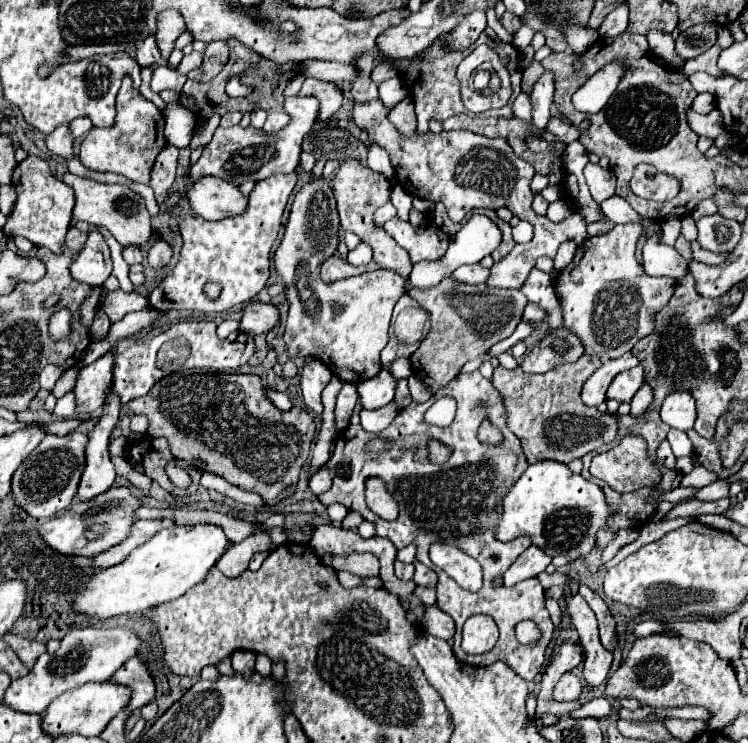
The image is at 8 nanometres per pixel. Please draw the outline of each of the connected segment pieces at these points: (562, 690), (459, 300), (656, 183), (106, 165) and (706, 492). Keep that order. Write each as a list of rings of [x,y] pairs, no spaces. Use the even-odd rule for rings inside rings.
[[[565,673],[559,681],[557,681],[557,685],[555,685],[555,689],[553,689],[553,697],[557,699],[557,701],[577,701],[579,697],[581,697],[581,681],[579,681],[579,677],[577,675],[573,675],[573,673]]]
[[[447,275],[437,287],[425,291],[409,291],[409,295],[431,315],[431,331],[411,355],[413,375],[431,391],[439,391],[455,379],[461,367],[489,351],[497,341],[511,335],[523,317],[527,297],[521,291],[495,289],[489,285],[453,283]],[[507,333],[507,335],[505,335]]]
[[[639,164],[635,168],[635,173],[629,181],[631,191],[637,197],[659,202],[666,202],[676,197],[680,190],[679,180],[664,173],[658,173],[654,178],[650,178],[647,175],[648,169],[645,164]]]
[[[131,77],[123,79],[115,107],[117,107],[117,117],[113,127],[107,127],[107,129],[93,127],[81,143],[79,161],[91,171],[117,173],[133,183],[149,183],[149,175],[143,175],[143,173],[151,173],[157,151],[165,147],[163,113],[151,101],[141,97],[137,89],[133,89]]]
[[[715,481],[703,489],[699,489],[695,493],[695,497],[699,501],[715,501],[715,499],[721,499],[721,497],[727,497],[727,481]]]

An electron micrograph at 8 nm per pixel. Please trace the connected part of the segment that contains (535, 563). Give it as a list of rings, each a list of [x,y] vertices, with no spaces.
[[[531,545],[527,551],[519,555],[519,559],[505,571],[505,585],[515,585],[519,581],[525,581],[529,577],[537,577],[545,571],[545,567],[551,563],[551,557],[541,551],[537,545]]]

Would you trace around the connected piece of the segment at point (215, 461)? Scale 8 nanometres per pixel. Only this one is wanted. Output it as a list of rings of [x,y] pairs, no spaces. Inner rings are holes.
[[[177,371],[153,385],[153,389],[141,399],[129,401],[129,409],[135,415],[149,417],[149,435],[165,437],[171,445],[173,457],[185,459],[201,471],[211,471],[243,491],[261,495],[265,507],[275,507],[295,493],[301,467],[309,457],[311,441],[317,431],[315,417],[307,409],[293,407],[291,411],[279,411],[267,399],[257,375]]]

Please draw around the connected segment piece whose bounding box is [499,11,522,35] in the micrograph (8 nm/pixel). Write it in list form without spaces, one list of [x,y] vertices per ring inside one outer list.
[[[506,11],[499,19],[502,26],[511,34],[514,35],[521,27],[521,20],[514,14]]]

